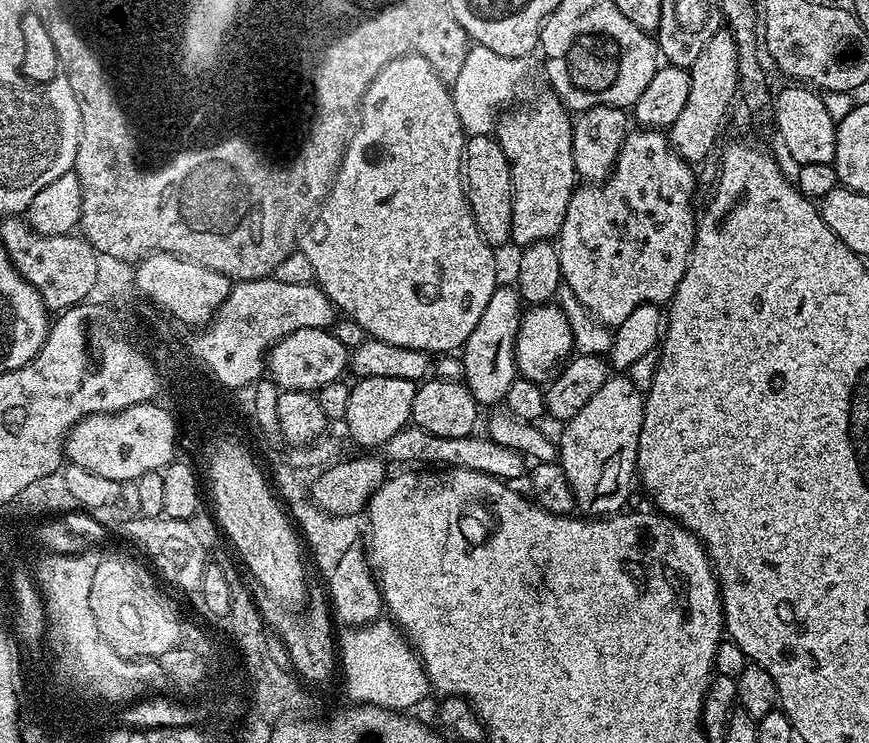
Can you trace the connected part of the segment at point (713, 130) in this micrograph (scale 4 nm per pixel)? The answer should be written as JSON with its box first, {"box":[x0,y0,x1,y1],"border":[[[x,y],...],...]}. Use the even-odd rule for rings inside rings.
{"box":[670,30,739,165],"border":[[[721,30],[702,46],[702,54],[698,54],[698,59],[694,61],[692,67],[688,69],[690,74],[690,95],[686,98],[686,107],[682,109],[682,114],[678,114],[678,122],[674,122],[670,129],[670,139],[672,147],[676,149],[681,158],[689,164],[699,165],[699,160],[704,160],[712,152],[712,147],[716,144],[716,139],[720,136],[720,127],[724,124],[724,119],[728,116],[728,107],[735,101],[739,90],[738,72],[738,46],[732,33],[728,30]]]}

